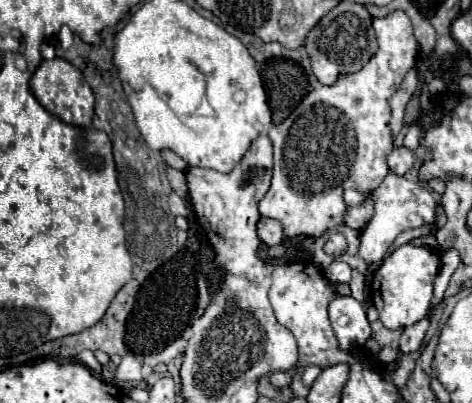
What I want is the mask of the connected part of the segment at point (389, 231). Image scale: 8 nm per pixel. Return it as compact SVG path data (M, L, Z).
M388 174L382 180L382 184L372 192L372 200L374 200L374 214L370 222L360 230L360 256L370 264L380 262L390 252L390 246L398 238L398 234L412 228L420 228L424 224L432 224L436 220L438 204L432 198L430 190L404 176Z

